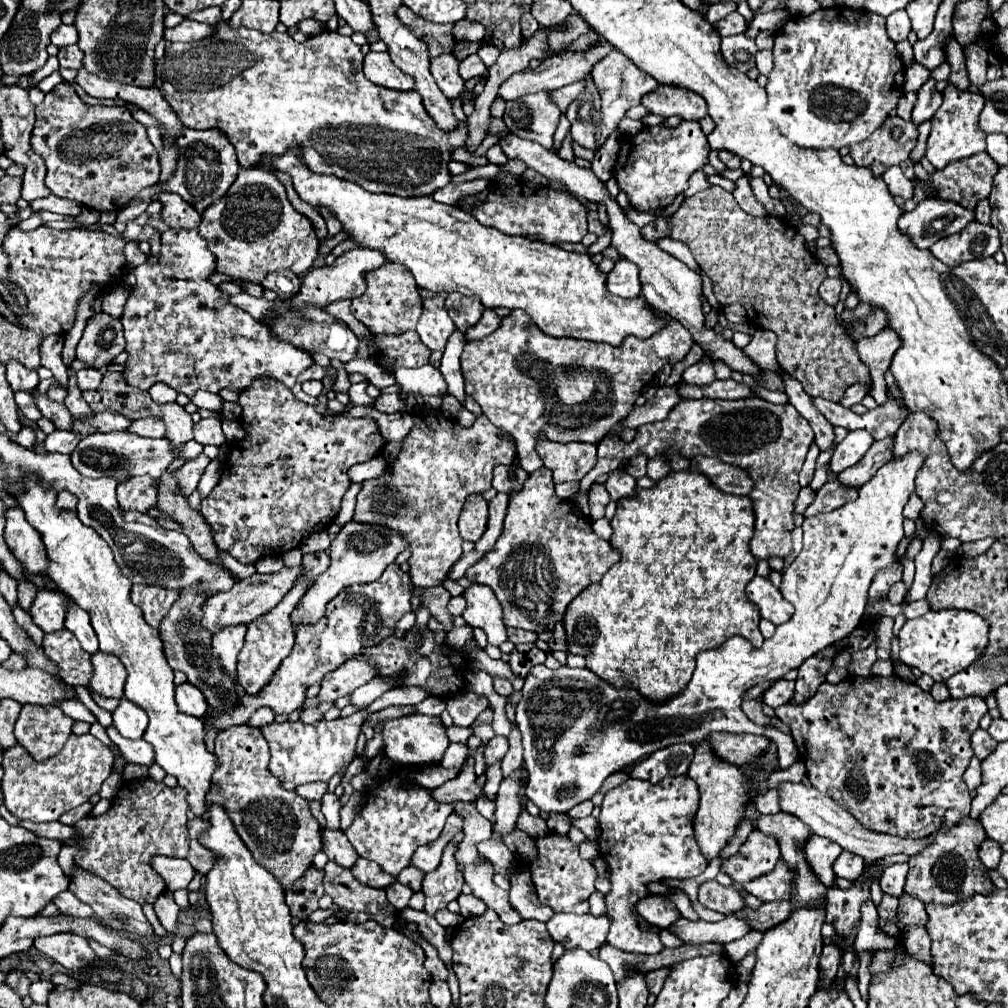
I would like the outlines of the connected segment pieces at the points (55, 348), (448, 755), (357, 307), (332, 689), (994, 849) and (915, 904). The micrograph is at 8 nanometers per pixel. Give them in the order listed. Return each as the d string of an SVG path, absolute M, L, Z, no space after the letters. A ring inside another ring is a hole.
M48 336L42 342L42 366L52 370L54 378L67 389L68 384L68 368L62 364L62 346L64 346L64 338L62 336Z
M450 744L444 752L442 766L444 768L454 768L454 766L460 768L460 766L464 766L466 756L468 756L468 746L466 744Z
M384 264L366 276L368 288L362 296L352 300L352 314L372 332L372 334L394 334L414 330L422 312L422 298L414 278L402 264Z
M348 660L338 666L334 672L328 672L322 680L322 688L318 694L320 704L334 702L340 696L348 696L354 688L370 682L374 678L374 668L366 660Z
M986 838L986 840L982 842L982 848L980 848L980 860L982 860L982 864L984 864L988 870L994 870L996 864L998 864L998 860L1000 860L1000 856L1002 856L1000 844L994 842L994 840L990 840L990 838Z
M900 896L900 908L898 908L898 920L904 924L904 926L912 926L912 924L918 924L918 926L924 926L928 924L928 914L926 914L926 908L924 904L918 900L918 898L912 898L912 896Z

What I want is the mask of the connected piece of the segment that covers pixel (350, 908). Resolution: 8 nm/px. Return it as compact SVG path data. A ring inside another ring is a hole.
M328 862L324 868L324 894L332 896L332 902L336 906L336 918L342 922L354 922L354 924L362 924L368 920L374 920L378 924L382 924L384 928L392 928L396 922L396 908L388 902L386 892L382 888L370 888L360 884L350 870L340 868L334 862Z

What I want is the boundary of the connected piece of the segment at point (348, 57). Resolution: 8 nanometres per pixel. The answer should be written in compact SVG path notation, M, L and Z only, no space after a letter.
M218 22L216 24L216 34L210 40L200 40L200 42L190 42L190 44L174 42L174 44L168 46L164 58L160 62L156 62L156 86L160 88L162 96L166 96L166 102L174 108L174 112L186 124L186 128L194 128L194 130L220 128L228 136L232 146L236 148L238 162L244 168L256 164L264 156L266 158L278 156L282 152L286 152L286 148L290 148L294 144L300 144L302 146L302 156L304 156L306 164L310 164L310 168L314 168L314 172L332 172L334 176L342 176L344 180L352 180L352 182L360 184L362 188L366 188L370 192L386 192L386 194L396 194L396 196L426 196L426 194L436 192L438 188L442 188L450 182L448 162L452 160L452 152L456 148L466 148L466 144L468 144L468 122L458 120L456 128L452 128L448 132L440 130L438 124L428 116L428 112L422 104L422 96L416 90L400 92L400 90L390 90L390 88L376 86L370 80L366 80L362 71L364 57L360 46L356 46L350 38L338 36L336 32L330 32L330 30L324 30L316 36L310 36L306 42L296 44L288 34L274 32L274 34L268 36L268 34L258 32L258 30L246 30L246 28L232 30L226 22Z

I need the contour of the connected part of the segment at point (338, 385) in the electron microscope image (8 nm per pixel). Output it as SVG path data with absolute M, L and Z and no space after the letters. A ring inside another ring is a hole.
M338 359L330 360L330 364L331 366L333 366L338 370L333 390L335 392L347 393L351 386L351 382L348 380L348 376L345 371L345 365L342 362L340 362Z

